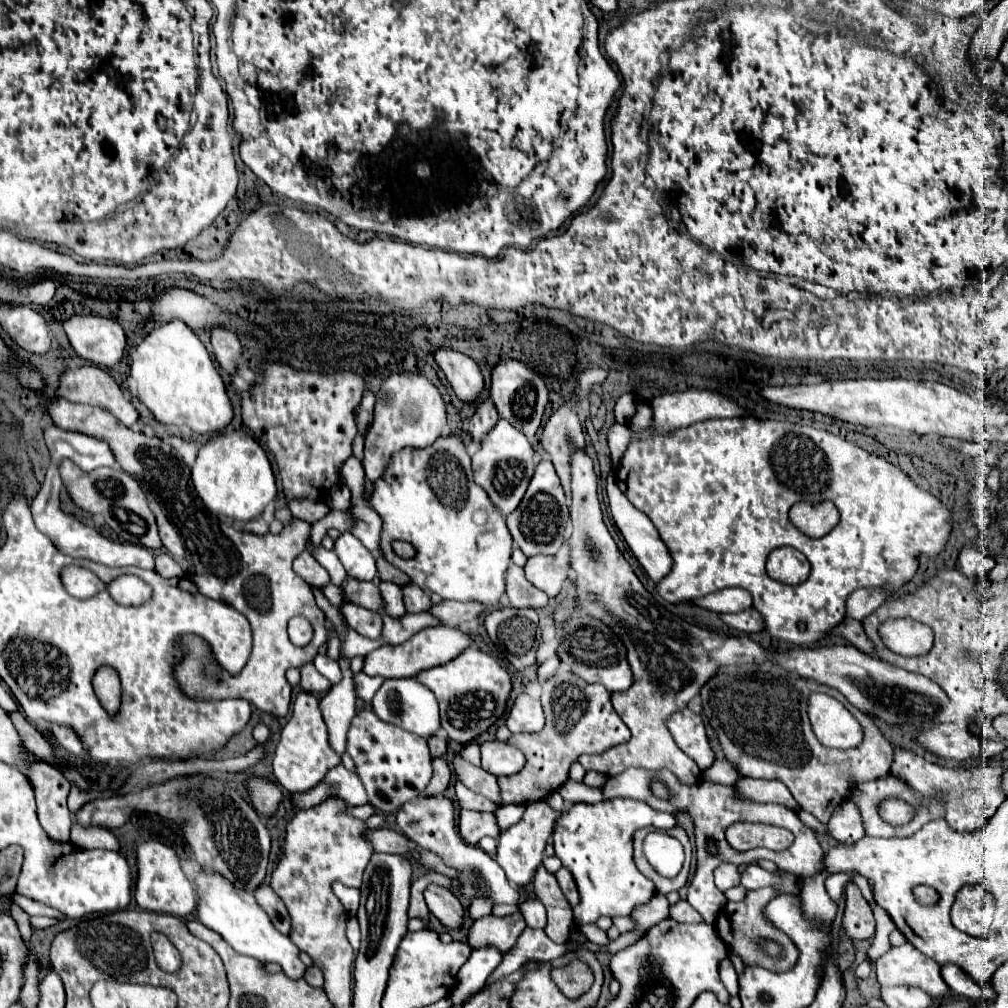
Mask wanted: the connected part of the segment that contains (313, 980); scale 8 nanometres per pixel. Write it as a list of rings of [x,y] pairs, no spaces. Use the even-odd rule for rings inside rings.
[[[317,967],[307,969],[307,973],[305,973],[305,981],[307,981],[311,987],[323,989],[323,975],[321,975],[321,971],[319,971]]]

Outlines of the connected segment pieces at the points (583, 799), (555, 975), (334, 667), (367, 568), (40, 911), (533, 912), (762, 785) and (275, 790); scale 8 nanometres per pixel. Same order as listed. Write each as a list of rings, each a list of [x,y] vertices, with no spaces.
[[[569,779],[565,785],[561,785],[559,793],[565,799],[565,807],[569,807],[573,803],[599,803],[599,801],[603,801],[601,789],[589,787],[583,781],[573,781],[573,779]]]
[[[573,961],[567,967],[553,969],[551,979],[559,987],[559,991],[563,995],[567,995],[569,999],[577,999],[579,995],[589,991],[589,987],[593,983],[593,975],[591,975],[589,967],[583,965],[581,961]]]
[[[317,655],[317,657],[313,659],[313,663],[315,663],[317,671],[319,671],[323,677],[327,677],[332,685],[339,683],[343,678],[339,664],[335,659],[331,659],[331,657],[327,657],[327,655]]]
[[[343,533],[335,541],[335,553],[349,577],[355,577],[359,581],[371,581],[375,577],[377,567],[373,553],[351,533]]]
[[[21,899],[23,903],[21,903],[21,907],[29,913],[29,915],[45,915],[45,917],[55,917],[55,919],[65,919],[65,915],[59,911],[57,913],[57,909],[53,909],[53,907],[47,907],[47,905],[43,905],[43,903],[37,903],[37,901],[33,901],[33,899]]]
[[[527,899],[519,909],[525,917],[527,927],[531,927],[531,929],[543,929],[545,927],[547,913],[545,913],[545,907],[539,899]]]
[[[743,777],[741,783],[735,783],[735,787],[747,799],[781,803],[781,805],[787,805],[787,807],[799,811],[797,801],[793,799],[793,795],[789,795],[789,789],[783,783],[769,781],[769,779],[749,779],[749,777]]]
[[[261,777],[249,779],[247,791],[253,807],[261,813],[261,817],[271,817],[277,805],[283,801],[283,791],[275,783]]]

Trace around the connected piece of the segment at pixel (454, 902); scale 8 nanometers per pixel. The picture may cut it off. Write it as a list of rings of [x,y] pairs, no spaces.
[[[429,885],[425,891],[425,901],[431,911],[443,923],[447,929],[459,931],[467,919],[467,911],[461,905],[461,901],[445,887],[439,885]]]

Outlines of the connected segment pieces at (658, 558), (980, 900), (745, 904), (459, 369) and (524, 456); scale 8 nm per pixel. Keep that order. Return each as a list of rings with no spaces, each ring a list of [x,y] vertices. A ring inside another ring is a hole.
[[[613,473],[607,475],[607,487],[605,489],[607,489],[607,499],[609,499],[609,509],[611,509],[611,515],[613,515],[613,521],[615,521],[617,529],[621,531],[623,539],[627,541],[629,549],[633,551],[637,561],[643,565],[647,575],[657,583],[657,579],[663,579],[663,575],[669,573],[669,567],[671,567],[671,561],[673,561],[673,559],[669,559],[669,553],[665,551],[665,543],[661,543],[661,539],[657,539],[657,529],[649,523],[649,517],[641,515],[641,511],[637,511],[625,499],[625,495],[619,491]]]
[[[967,885],[957,893],[951,909],[951,921],[957,929],[973,937],[989,935],[995,903],[993,897],[975,885]]]
[[[757,889],[757,891],[749,891],[745,901],[741,901],[741,903],[727,903],[717,919],[717,931],[719,931],[721,939],[725,941],[725,945],[731,951],[735,951],[737,955],[741,955],[741,959],[745,963],[757,963],[757,965],[767,967],[771,971],[787,971],[793,967],[793,963],[797,963],[797,947],[793,945],[793,941],[787,935],[781,935],[781,931],[777,931],[777,929],[769,927],[769,923],[765,923],[765,917],[761,915],[761,911],[765,909],[765,903],[769,903],[769,899],[773,899],[773,891]],[[761,941],[773,941],[777,945],[787,947],[787,957],[785,959],[781,957],[779,963],[767,961],[765,959],[765,957],[769,957],[767,953],[763,953],[761,949],[753,949],[753,943],[761,943]]]
[[[441,347],[435,351],[435,361],[445,373],[449,385],[453,387],[455,395],[461,401],[475,401],[477,395],[483,391],[483,375],[477,367],[477,363],[455,349]]]
[[[499,419],[497,425],[483,437],[481,451],[473,455],[473,475],[475,475],[475,481],[487,491],[489,499],[501,511],[503,517],[509,511],[517,509],[517,505],[533,477],[533,471],[535,471],[533,445],[509,421]]]

